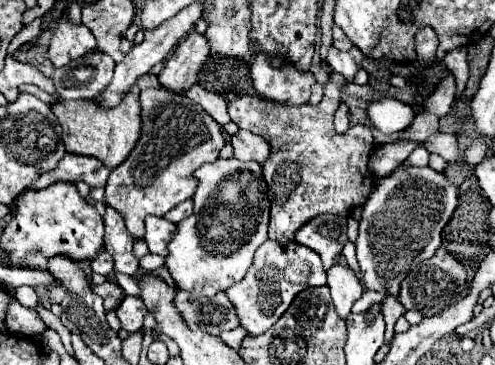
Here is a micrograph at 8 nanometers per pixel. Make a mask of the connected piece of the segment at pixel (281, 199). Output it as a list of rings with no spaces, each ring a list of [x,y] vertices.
[[[336,72],[330,74],[330,80],[324,87],[323,98],[319,105],[305,103],[303,107],[281,107],[277,103],[239,95],[229,103],[231,121],[239,125],[239,129],[247,129],[265,137],[271,145],[271,155],[263,163],[263,177],[269,185],[269,199],[271,201],[271,221],[269,221],[269,239],[289,239],[293,241],[293,233],[297,227],[305,225],[309,219],[317,217],[319,213],[335,213],[335,215],[351,215],[351,211],[363,205],[369,193],[375,187],[375,177],[369,171],[369,155],[375,147],[375,139],[371,135],[371,127],[367,125],[353,125],[345,133],[337,133],[333,127],[334,108],[341,102],[340,89],[346,84],[344,77]]]

